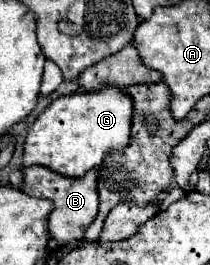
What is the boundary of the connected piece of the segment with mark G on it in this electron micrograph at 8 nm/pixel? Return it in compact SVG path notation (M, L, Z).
M103 85L97 91L77 91L77 93L61 95L31 125L25 139L23 163L25 167L43 165L67 177L81 177L89 169L99 167L111 151L121 151L127 147L131 135L131 119L133 119L133 101L129 93L117 85Z

